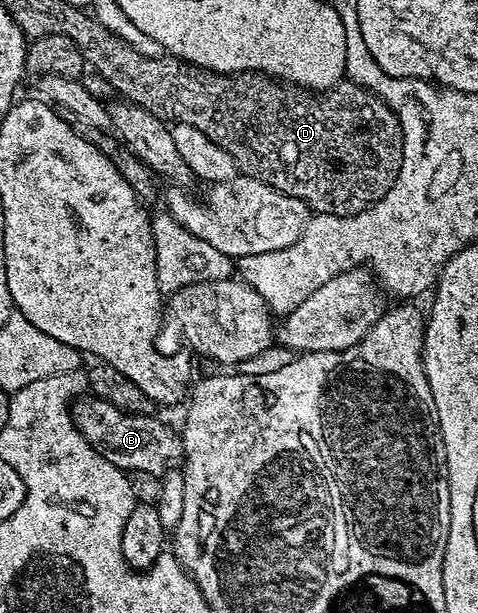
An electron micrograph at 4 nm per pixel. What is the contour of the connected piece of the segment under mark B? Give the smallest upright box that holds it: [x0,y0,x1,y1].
[72,394,183,477]

